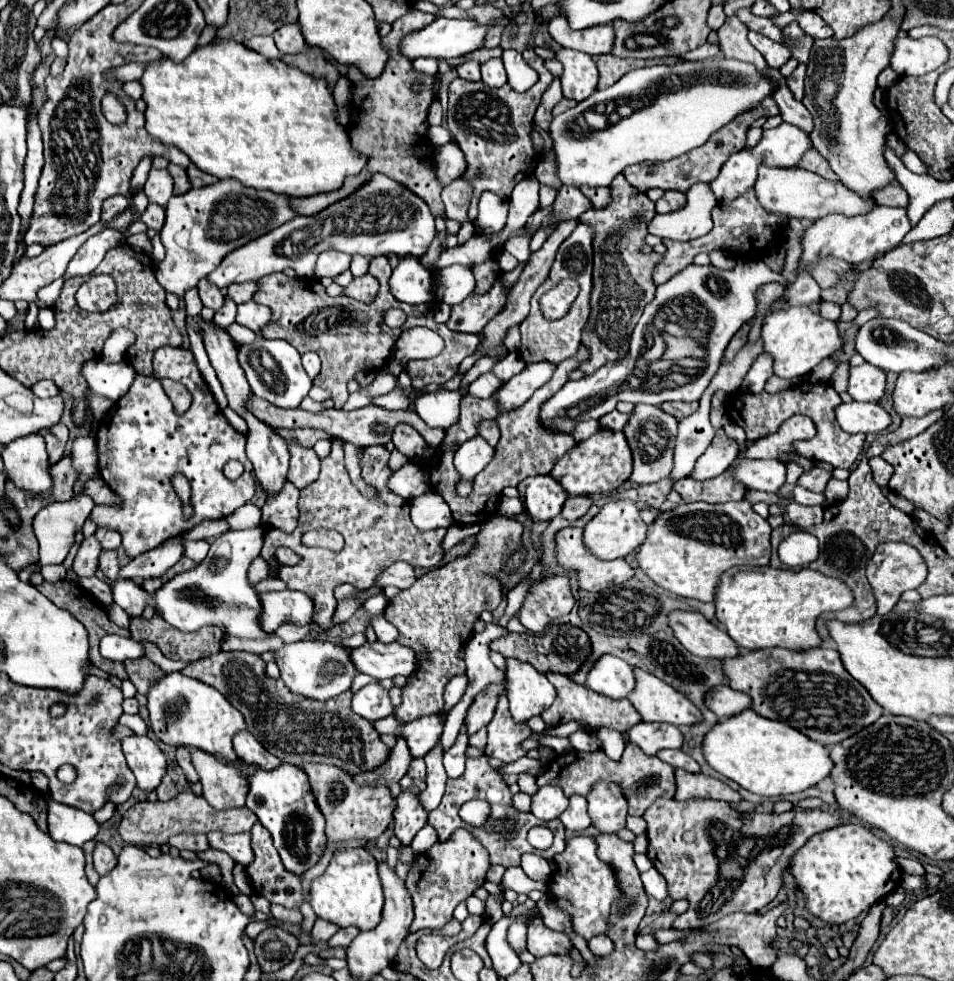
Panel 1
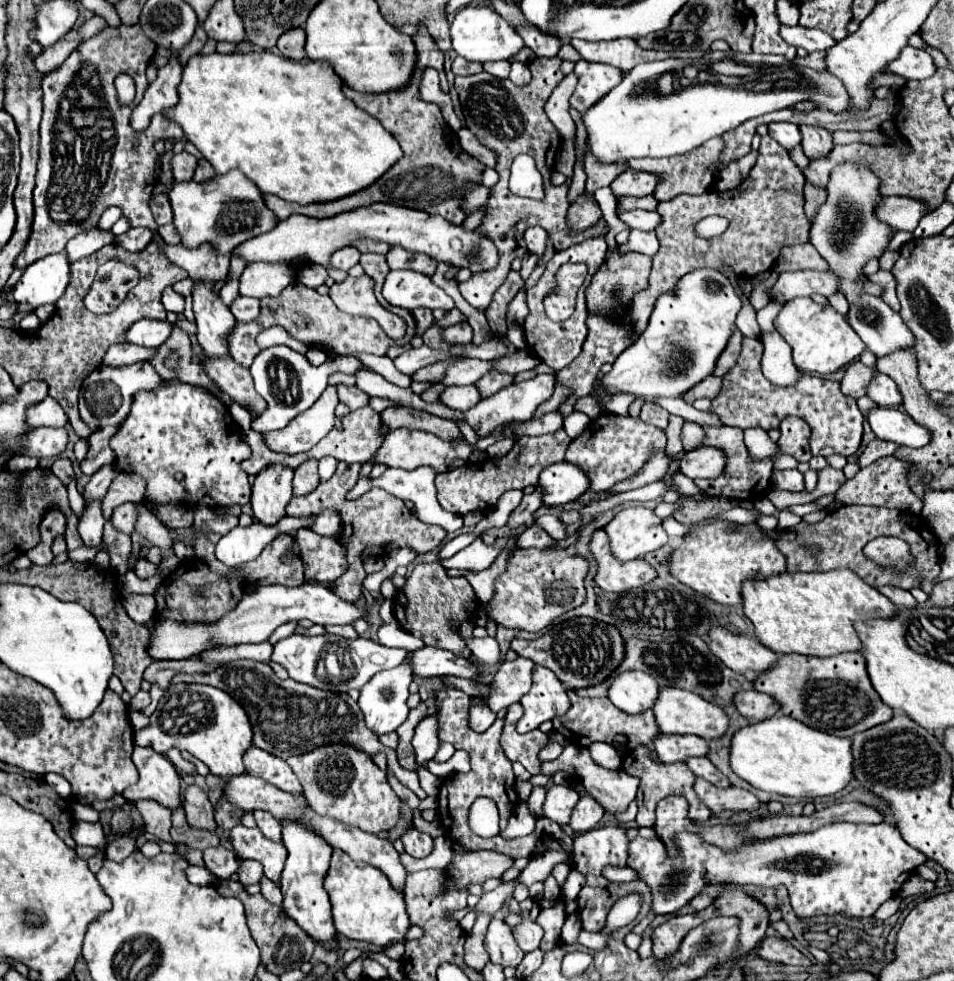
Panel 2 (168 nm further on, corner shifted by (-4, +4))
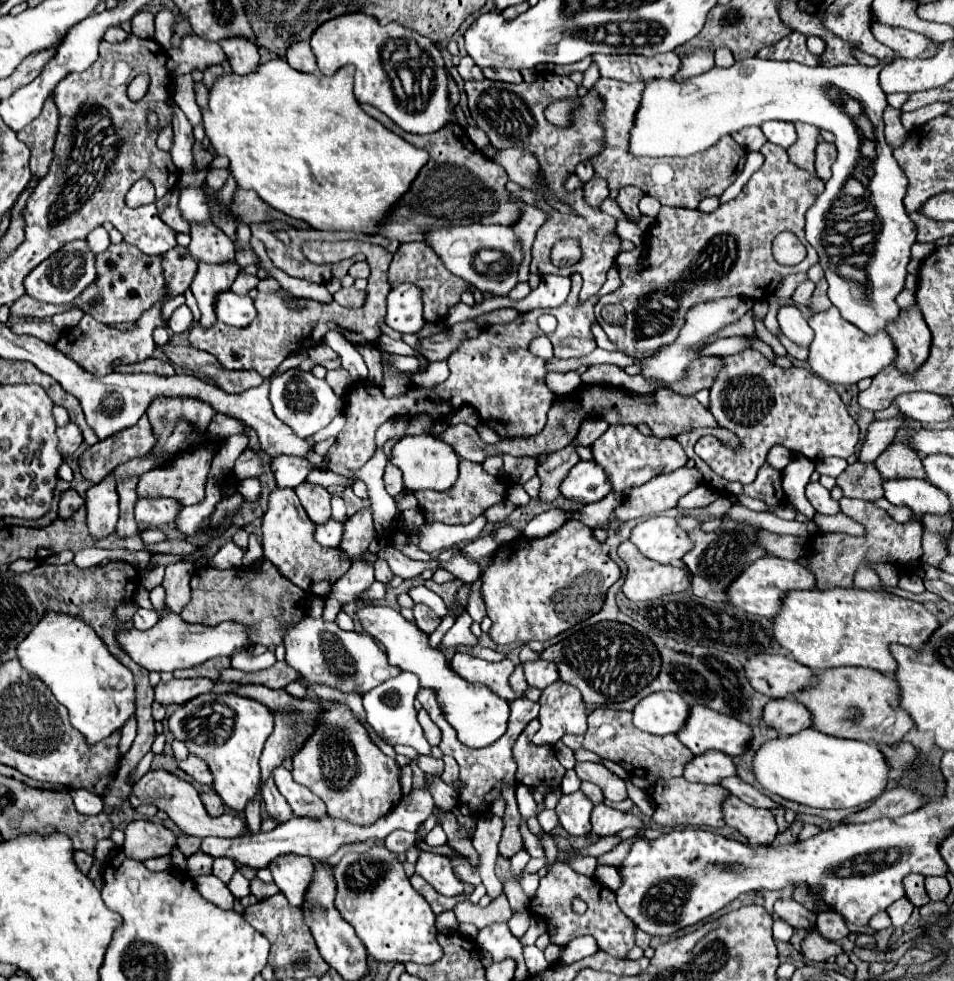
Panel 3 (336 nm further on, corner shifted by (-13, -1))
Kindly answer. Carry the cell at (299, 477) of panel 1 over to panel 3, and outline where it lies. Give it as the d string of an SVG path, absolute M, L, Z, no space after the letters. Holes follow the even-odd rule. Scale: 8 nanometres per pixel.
M301 483L299 487L295 487L295 493L299 495L303 509L315 525L327 523L327 519L331 517L331 495L327 493L327 489L311 483Z

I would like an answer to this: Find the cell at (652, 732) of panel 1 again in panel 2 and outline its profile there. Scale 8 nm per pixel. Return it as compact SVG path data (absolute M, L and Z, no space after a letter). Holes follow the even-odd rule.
M660 734L654 750L660 762L684 762L690 756L706 756L708 742L692 734Z

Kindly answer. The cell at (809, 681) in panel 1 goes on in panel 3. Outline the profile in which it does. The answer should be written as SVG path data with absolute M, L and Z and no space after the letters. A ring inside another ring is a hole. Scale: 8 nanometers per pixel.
M837 667L821 671L819 683L799 691L795 699L811 711L815 729L825 735L895 745L915 727L909 713L899 705L899 695L901 689L889 675L863 667Z

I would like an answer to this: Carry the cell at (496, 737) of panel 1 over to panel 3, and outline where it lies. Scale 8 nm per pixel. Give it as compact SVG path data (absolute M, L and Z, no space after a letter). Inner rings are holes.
M533 719L519 735L513 747L513 757L517 763L515 777L521 785L527 785L531 789L539 785L557 789L565 775L565 767L561 767L561 763L557 761L555 749L551 745L537 747L535 743L531 743L531 735L535 735L537 731L539 731L539 721Z

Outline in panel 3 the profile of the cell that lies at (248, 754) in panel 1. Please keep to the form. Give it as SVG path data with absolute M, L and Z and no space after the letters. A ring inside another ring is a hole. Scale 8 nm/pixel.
M277 767L273 771L273 777L275 777L275 783L279 787L279 793L287 799L295 817L319 819L319 817L327 815L327 809L323 807L323 801L315 793L311 793L307 787L295 783L293 777L291 777L291 771L287 771L283 767Z

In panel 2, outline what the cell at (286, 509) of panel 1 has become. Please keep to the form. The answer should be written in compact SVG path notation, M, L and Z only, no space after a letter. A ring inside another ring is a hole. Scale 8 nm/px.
M294 530L290 532L296 538L296 544L300 548L300 560L304 562L304 576L306 578L316 578L318 582L332 582L336 580L344 570L346 570L346 560L344 560L344 548L338 544L336 538L326 538L310 530Z

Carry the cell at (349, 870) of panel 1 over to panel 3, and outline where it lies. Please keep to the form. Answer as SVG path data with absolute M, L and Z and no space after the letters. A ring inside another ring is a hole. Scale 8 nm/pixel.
M375 843L367 853L345 853L343 859L333 869L333 877L337 883L337 897L335 897L335 909L341 913L341 917L355 929L357 937L365 943L369 955L375 961L381 963L421 963L431 965L441 959L443 949L437 941L437 927L435 927L435 913L431 911L429 903L423 895L419 895L411 883L409 877L403 871L403 865L399 857L393 851L387 851L385 843Z

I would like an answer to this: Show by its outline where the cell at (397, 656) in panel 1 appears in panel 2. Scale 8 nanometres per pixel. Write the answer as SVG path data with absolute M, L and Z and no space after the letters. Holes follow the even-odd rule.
M422 646L412 652L410 668L414 670L414 676L422 676L422 678L450 674L450 676L460 676L460 678L472 680L480 674L478 668L470 660L458 658L448 650L430 648L430 646Z

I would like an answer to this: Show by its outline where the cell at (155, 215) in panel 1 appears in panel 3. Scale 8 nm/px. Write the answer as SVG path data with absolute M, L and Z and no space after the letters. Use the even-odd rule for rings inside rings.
M171 189L163 199L159 199L155 205L157 205L157 211L159 211L159 217L177 233L189 233L189 223L183 219L183 215L179 215L179 207L177 207L177 201L179 201L179 189Z

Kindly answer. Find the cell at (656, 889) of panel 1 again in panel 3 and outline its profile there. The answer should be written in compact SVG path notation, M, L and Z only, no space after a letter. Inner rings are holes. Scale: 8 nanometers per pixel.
M597 865L595 867L595 879L599 883L603 883L605 887L609 887L611 891L617 891L617 887L621 887L619 871L617 871L617 867L611 867L611 865Z

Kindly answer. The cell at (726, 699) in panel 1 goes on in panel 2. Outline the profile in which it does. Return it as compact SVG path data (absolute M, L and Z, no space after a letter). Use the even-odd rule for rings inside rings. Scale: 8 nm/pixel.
M742 690L734 700L738 712L748 718L750 722L760 722L764 718L770 718L774 714L778 714L780 706L778 702L768 696L768 694L762 694L762 692L756 692L756 690Z

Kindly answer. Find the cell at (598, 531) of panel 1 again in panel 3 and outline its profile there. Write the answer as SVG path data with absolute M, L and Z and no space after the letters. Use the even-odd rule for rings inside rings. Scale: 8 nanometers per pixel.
M665 515L641 521L631 533L631 543L635 543L645 557L671 565L681 561L693 547L689 533L683 531L675 519Z

